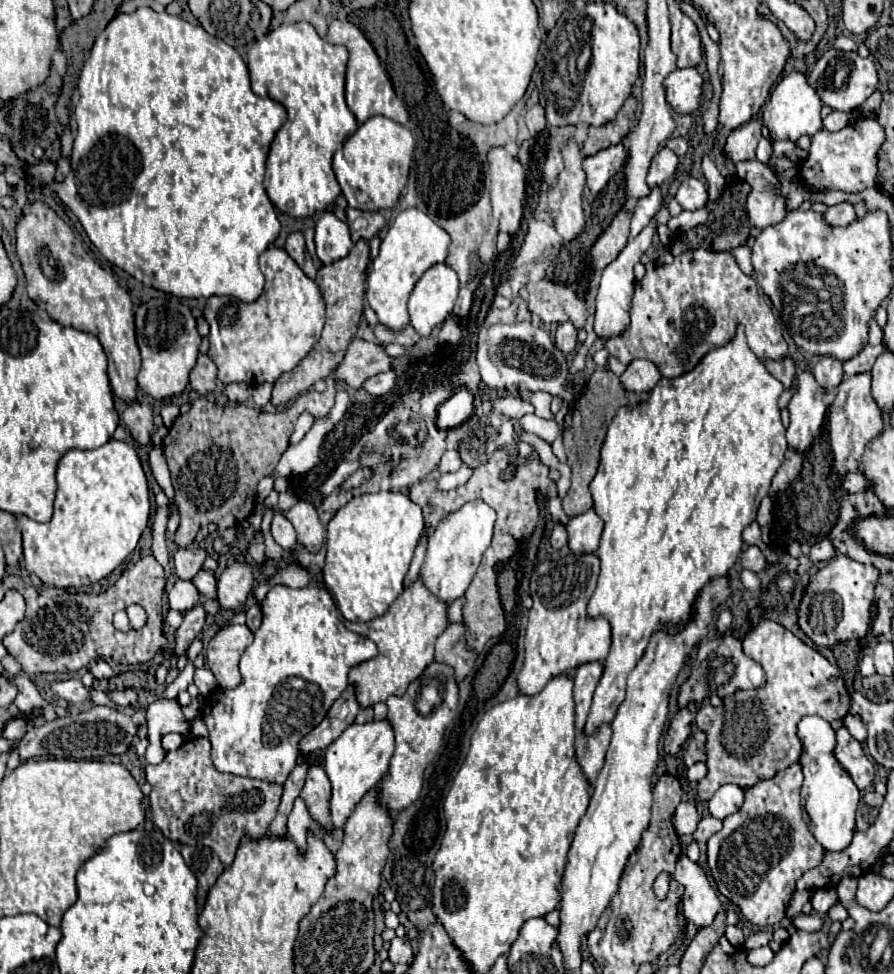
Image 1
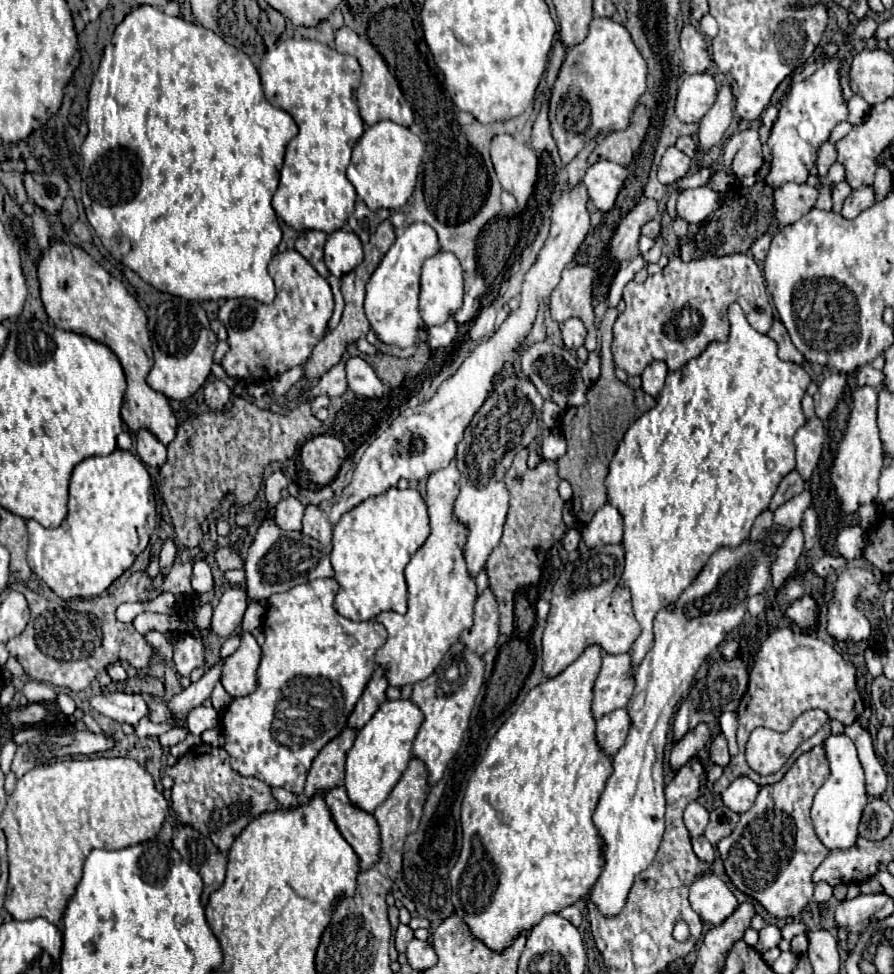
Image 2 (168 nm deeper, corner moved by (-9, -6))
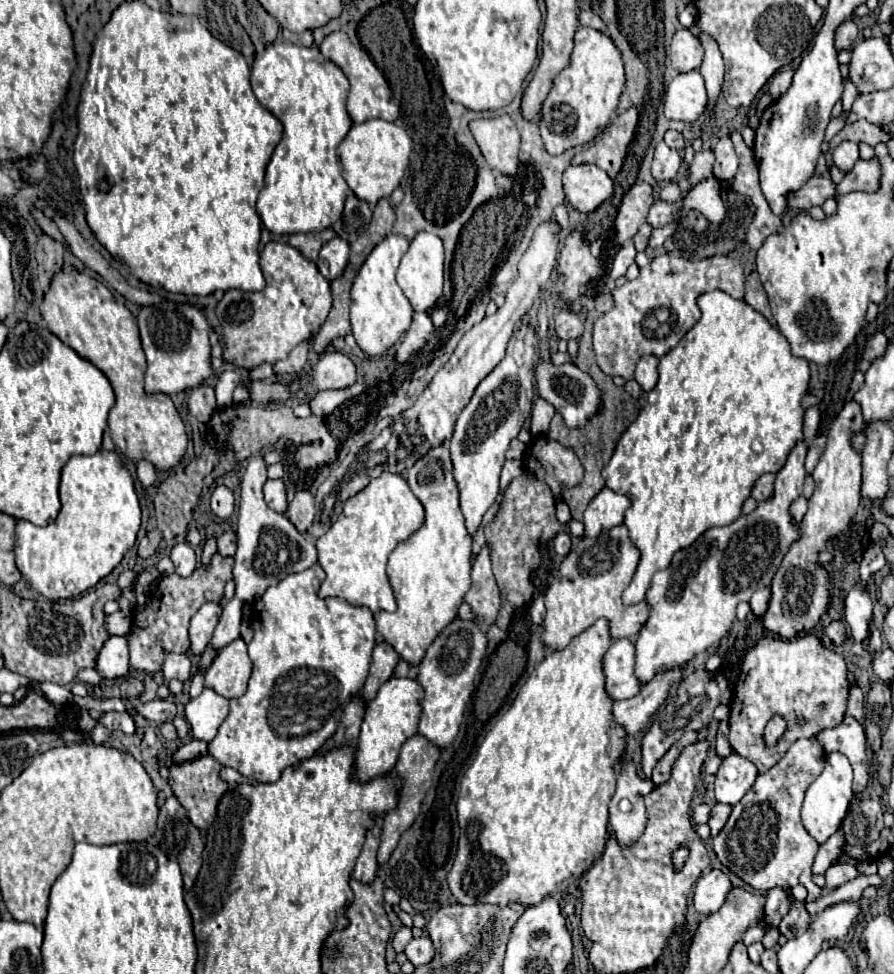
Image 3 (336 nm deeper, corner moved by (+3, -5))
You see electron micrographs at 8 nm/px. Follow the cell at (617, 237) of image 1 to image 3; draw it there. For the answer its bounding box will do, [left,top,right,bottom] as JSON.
[615,181,653,245]

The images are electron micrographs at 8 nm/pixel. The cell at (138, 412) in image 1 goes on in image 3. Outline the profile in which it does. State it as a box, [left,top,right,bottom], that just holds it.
[137,461,157,491]

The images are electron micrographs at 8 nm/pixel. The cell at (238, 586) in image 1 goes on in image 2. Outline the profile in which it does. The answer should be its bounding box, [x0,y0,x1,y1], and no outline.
[211,586,249,636]

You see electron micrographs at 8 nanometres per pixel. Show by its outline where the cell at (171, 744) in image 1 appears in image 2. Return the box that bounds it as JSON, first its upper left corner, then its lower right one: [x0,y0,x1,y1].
[159,728,189,748]

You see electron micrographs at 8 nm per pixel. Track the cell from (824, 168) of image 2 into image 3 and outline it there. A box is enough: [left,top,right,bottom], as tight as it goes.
[825,113,849,141]

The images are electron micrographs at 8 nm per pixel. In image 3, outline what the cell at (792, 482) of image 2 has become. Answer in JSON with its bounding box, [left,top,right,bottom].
[751,473,775,501]

